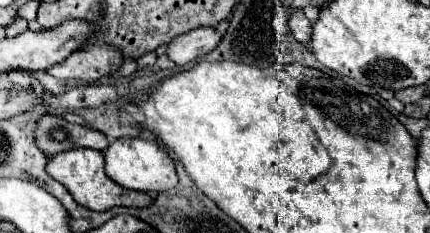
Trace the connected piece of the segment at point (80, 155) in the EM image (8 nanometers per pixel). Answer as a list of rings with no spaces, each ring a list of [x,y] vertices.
[[[69,149],[63,153],[57,153],[49,159],[45,171],[57,179],[61,185],[67,187],[67,191],[73,195],[73,199],[91,209],[91,211],[105,211],[115,205],[125,205],[125,207],[149,207],[153,203],[153,197],[149,193],[141,191],[131,191],[123,189],[121,185],[113,183],[105,171],[103,171],[103,153],[95,149]]]

